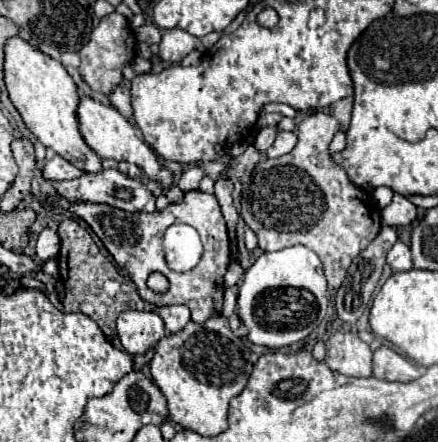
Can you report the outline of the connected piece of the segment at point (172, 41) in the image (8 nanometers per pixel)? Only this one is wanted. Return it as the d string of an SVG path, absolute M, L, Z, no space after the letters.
M177 28L167 30L159 44L159 58L167 64L179 64L191 50L207 50L219 38L221 38L221 34L215 34L215 36L209 34L205 38L197 38L197 36L189 36L187 32L181 32Z

